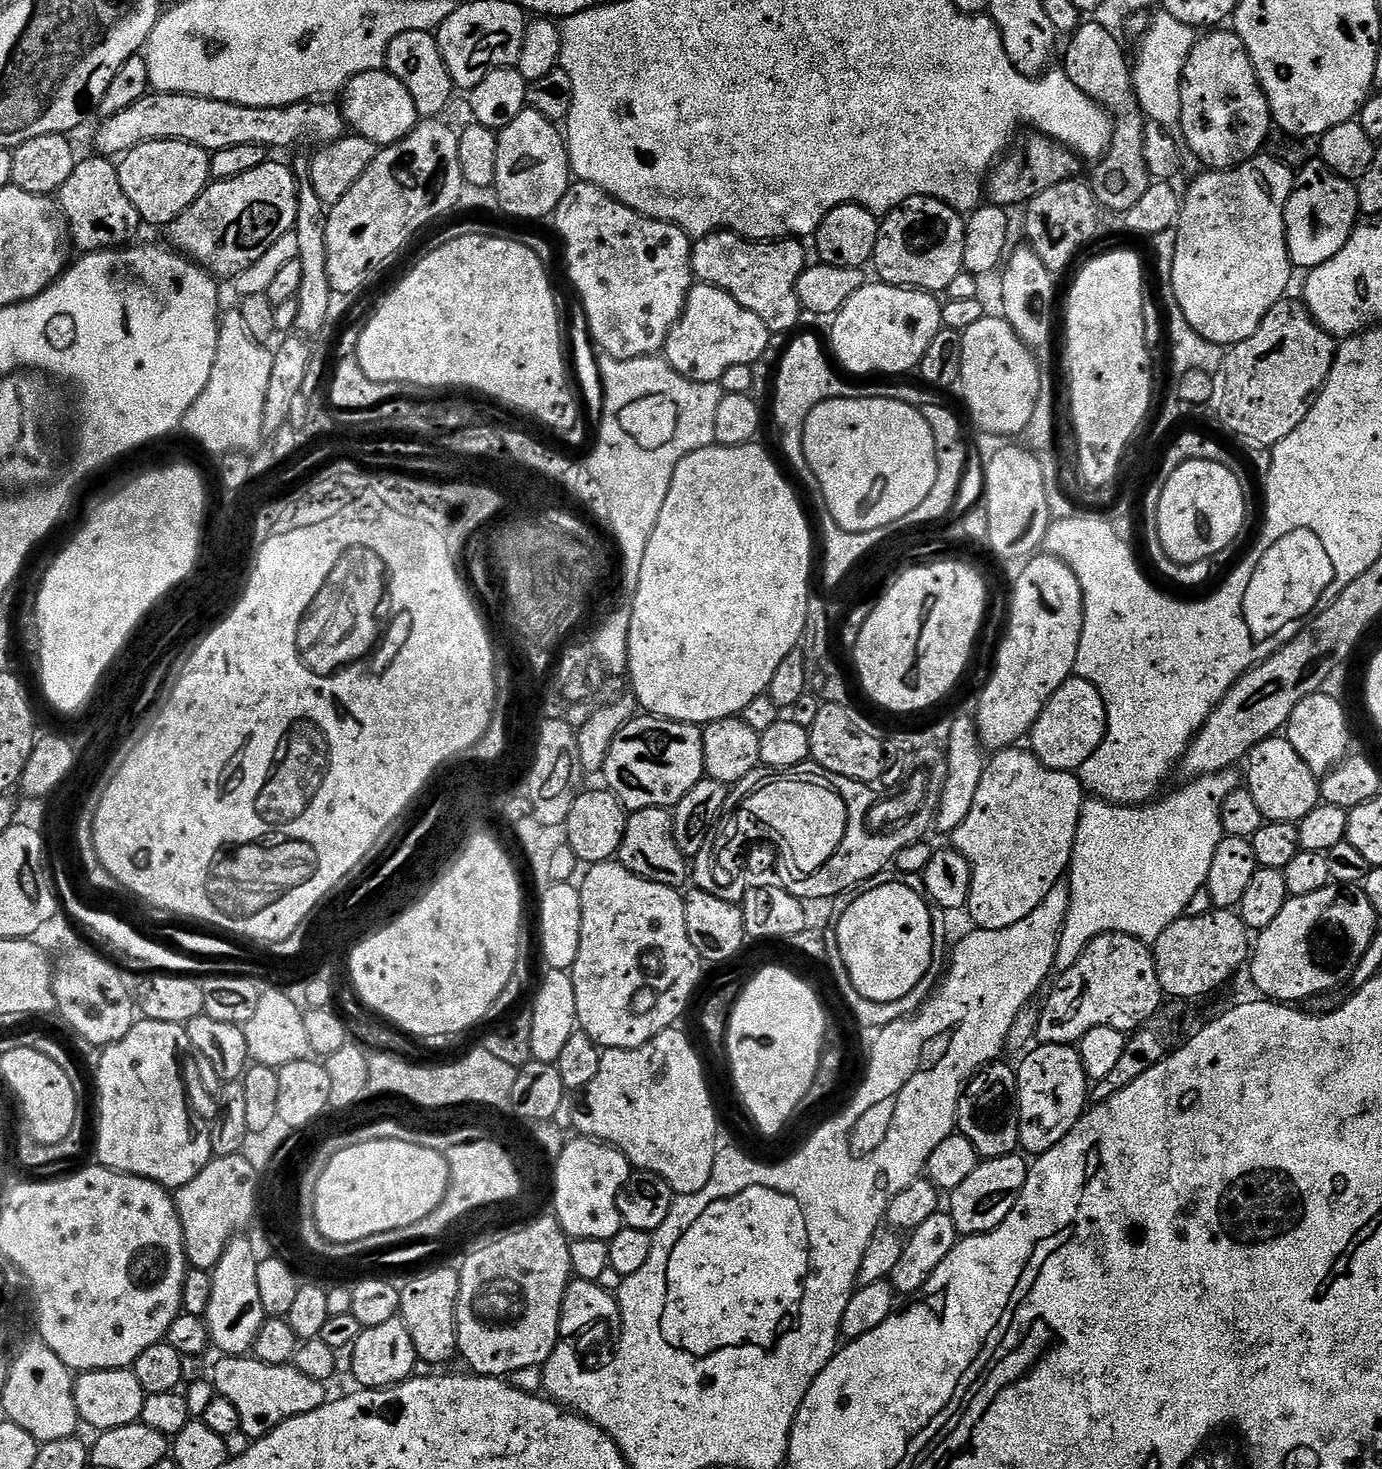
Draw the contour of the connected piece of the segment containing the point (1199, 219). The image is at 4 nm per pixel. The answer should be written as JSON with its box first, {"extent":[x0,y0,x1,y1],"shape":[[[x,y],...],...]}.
{"extent":[1172,154,1296,346],"shape":[[[1267,154],[1223,170],[1204,170],[1182,196],[1176,229],[1172,285],[1186,322],[1202,338],[1221,346],[1248,340],[1277,302],[1285,299],[1294,265],[1288,256],[1284,211],[1296,187],[1293,169]]]}

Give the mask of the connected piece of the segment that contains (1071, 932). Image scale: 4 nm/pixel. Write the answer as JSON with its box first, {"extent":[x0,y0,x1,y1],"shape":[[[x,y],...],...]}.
{"extent":[1056,770,1238,973],"shape":[[[1225,770],[1189,779],[1185,788],[1147,806],[1117,806],[1106,800],[1085,799],[1078,834],[1074,838],[1072,861],[1068,863],[1066,873],[1070,906],[1056,951],[1057,973],[1070,970],[1070,966],[1074,966],[1083,954],[1084,947],[1094,938],[1117,932],[1152,946],[1174,921],[1187,913],[1190,898],[1194,898],[1199,888],[1207,885],[1214,850],[1218,850],[1218,842],[1226,835],[1220,811],[1222,802],[1226,802],[1228,795],[1238,787],[1234,773]]]}

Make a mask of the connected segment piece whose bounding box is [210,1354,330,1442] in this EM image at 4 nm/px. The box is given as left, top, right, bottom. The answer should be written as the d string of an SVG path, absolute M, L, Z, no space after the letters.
M221 1355L216 1365L211 1365L210 1379L216 1395L226 1398L238 1409L240 1432L248 1435L249 1441L261 1440L273 1432L282 1422L298 1418L298 1414L310 1414L321 1408L329 1399L325 1381L306 1378L291 1363L268 1365L251 1355Z

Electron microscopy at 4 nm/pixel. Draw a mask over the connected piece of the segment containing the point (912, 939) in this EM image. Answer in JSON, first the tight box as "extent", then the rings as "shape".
{"extent":[834,885,932,1003],"shape":[[[884,885],[877,889],[870,891],[861,891],[856,901],[849,906],[848,909],[841,911],[839,913],[838,919],[834,924],[834,931],[836,930],[836,944],[834,940],[834,948],[836,946],[837,950],[840,951],[840,960],[844,963],[844,968],[848,971],[846,974],[846,980],[857,988],[858,993],[865,996],[866,999],[872,999],[874,1002],[878,1003],[888,1003],[894,1002],[898,998],[905,998],[906,994],[914,989],[914,986],[918,985],[924,975],[927,974],[927,970],[930,968],[930,962],[932,958],[932,932],[931,932],[931,912],[929,901],[925,899],[920,892],[915,892],[906,885]]]}

